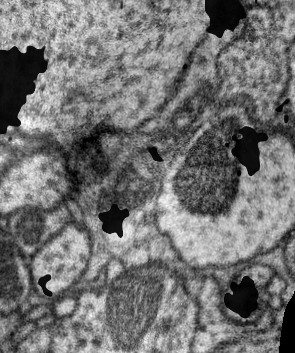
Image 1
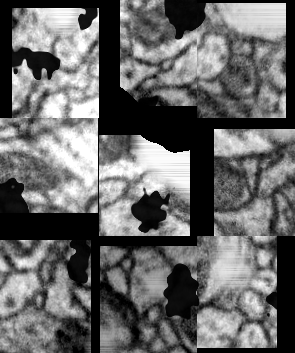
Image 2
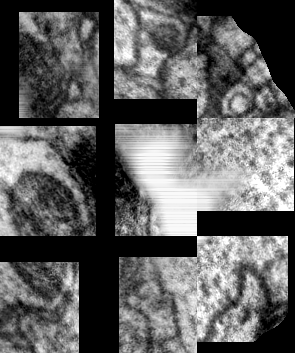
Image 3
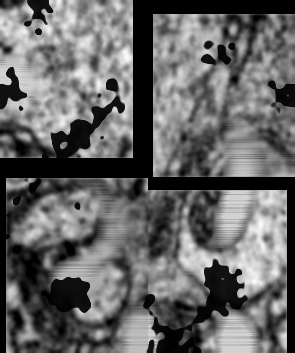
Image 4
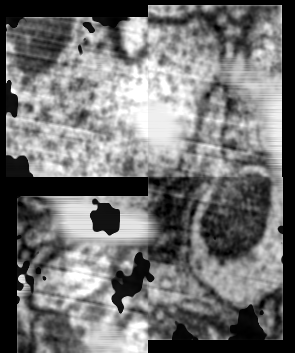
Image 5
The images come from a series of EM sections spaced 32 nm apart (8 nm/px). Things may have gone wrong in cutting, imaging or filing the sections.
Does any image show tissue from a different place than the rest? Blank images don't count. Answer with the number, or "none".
2

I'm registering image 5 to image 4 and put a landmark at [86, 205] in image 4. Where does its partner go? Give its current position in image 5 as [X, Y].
[106, 252]

